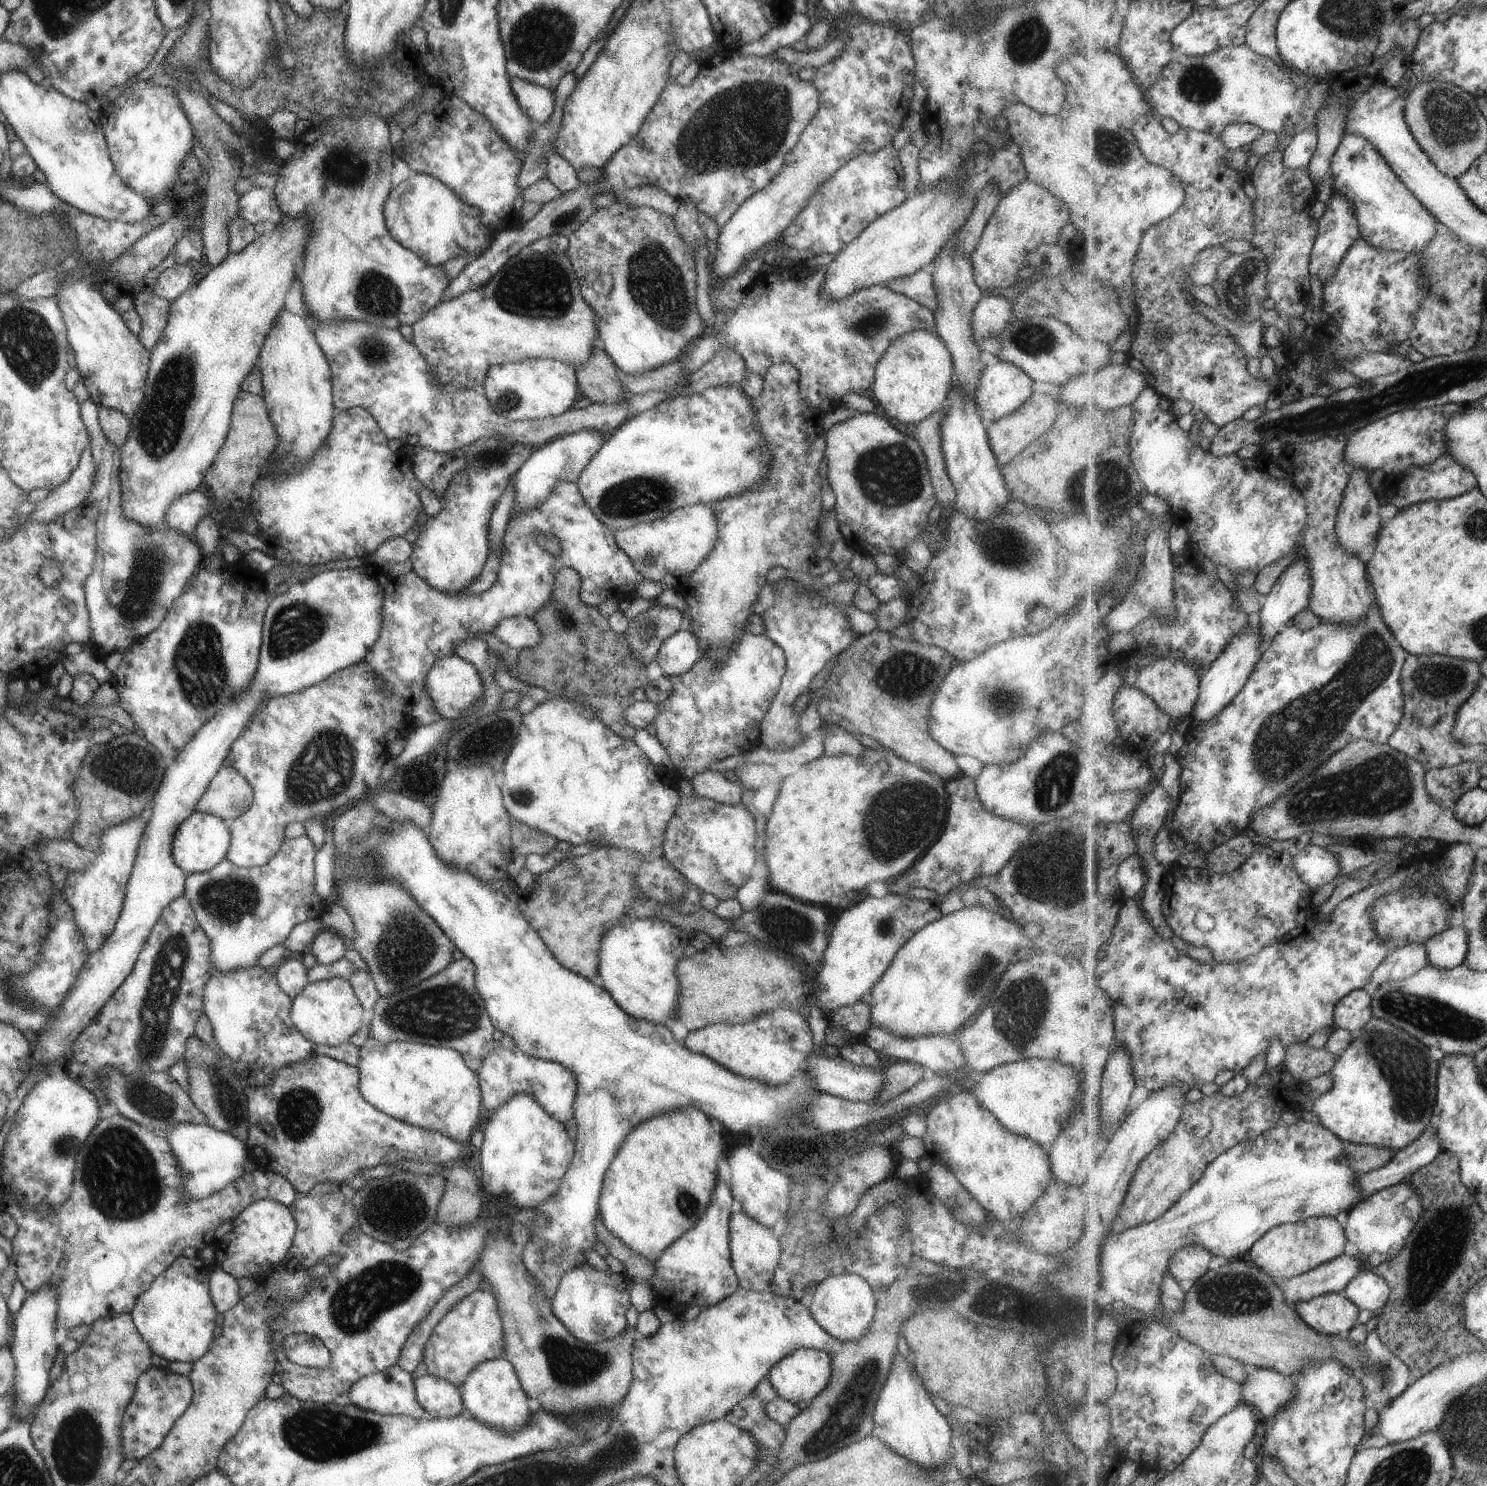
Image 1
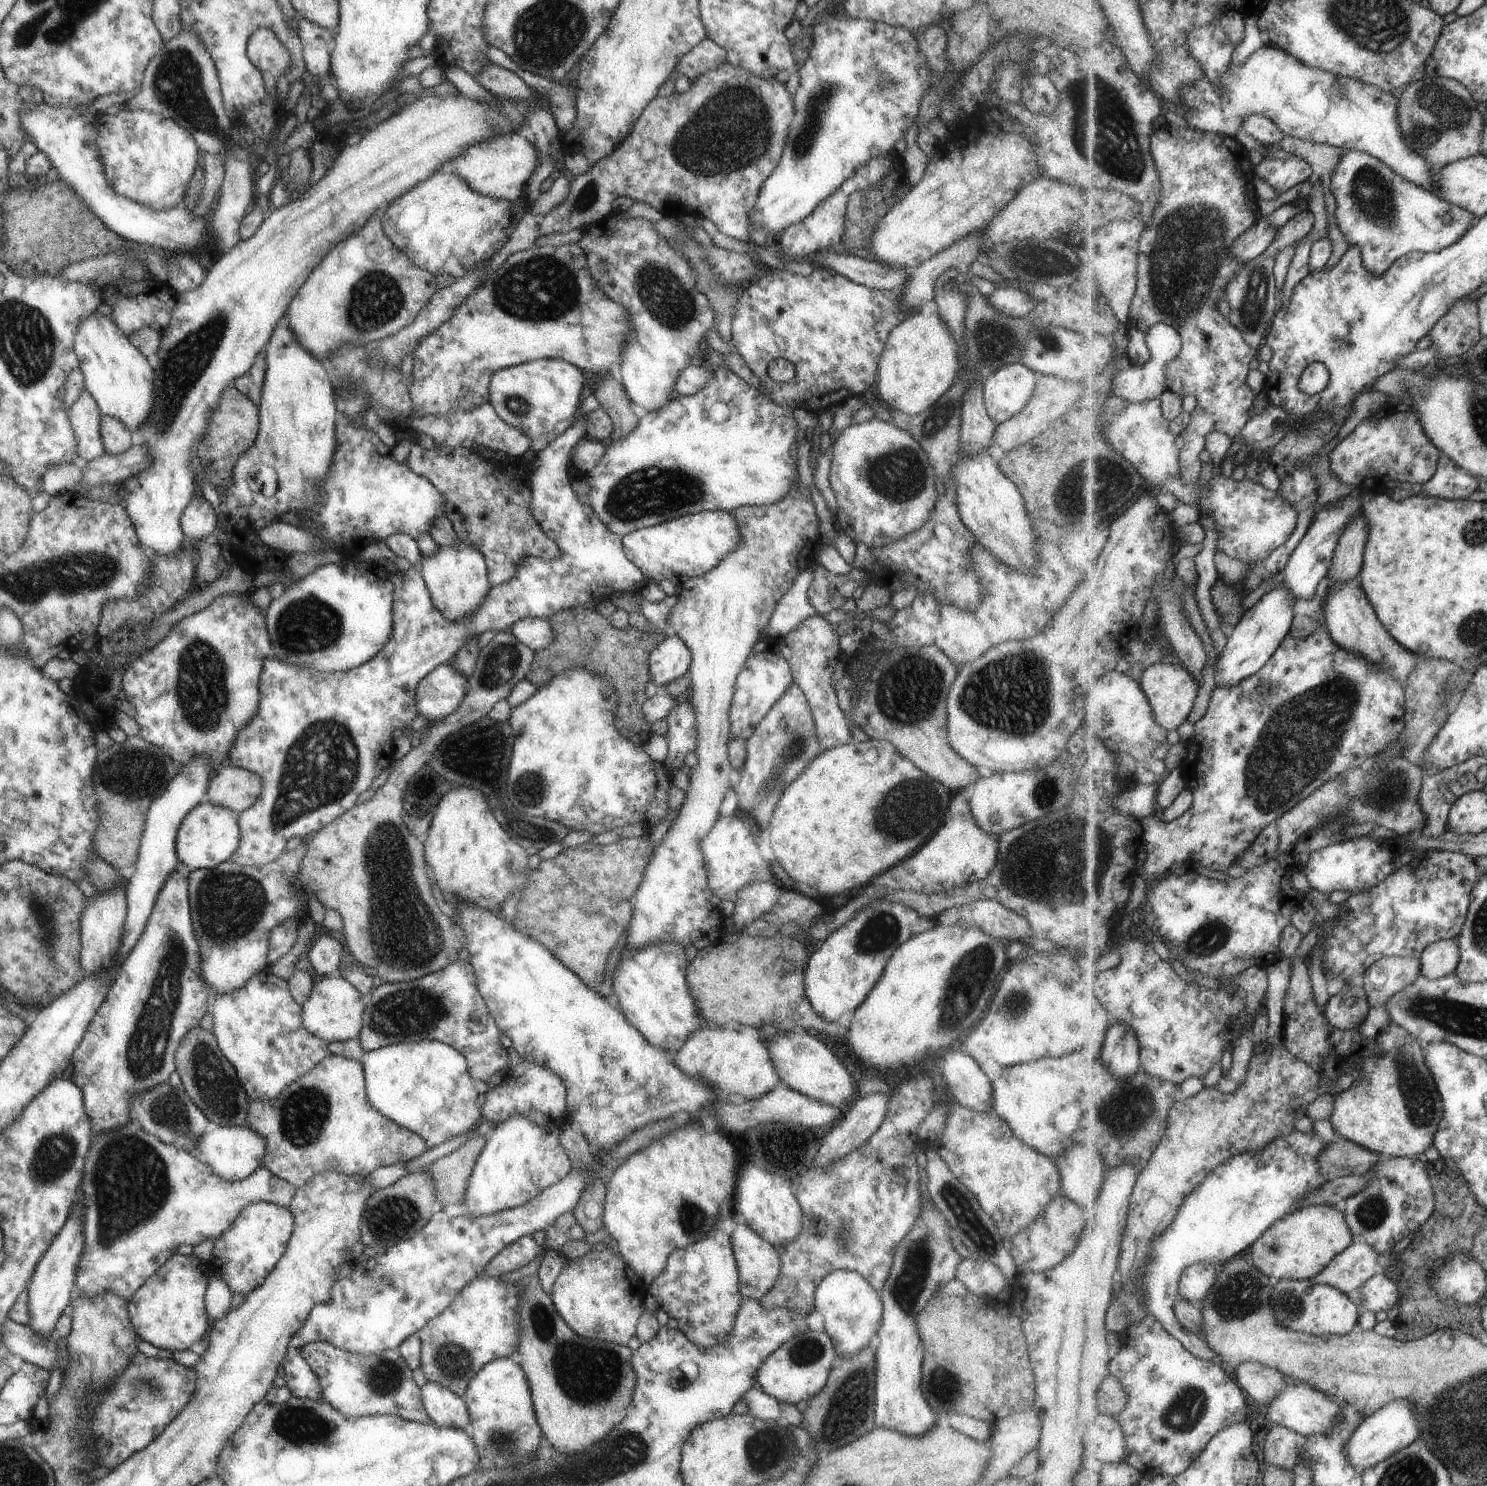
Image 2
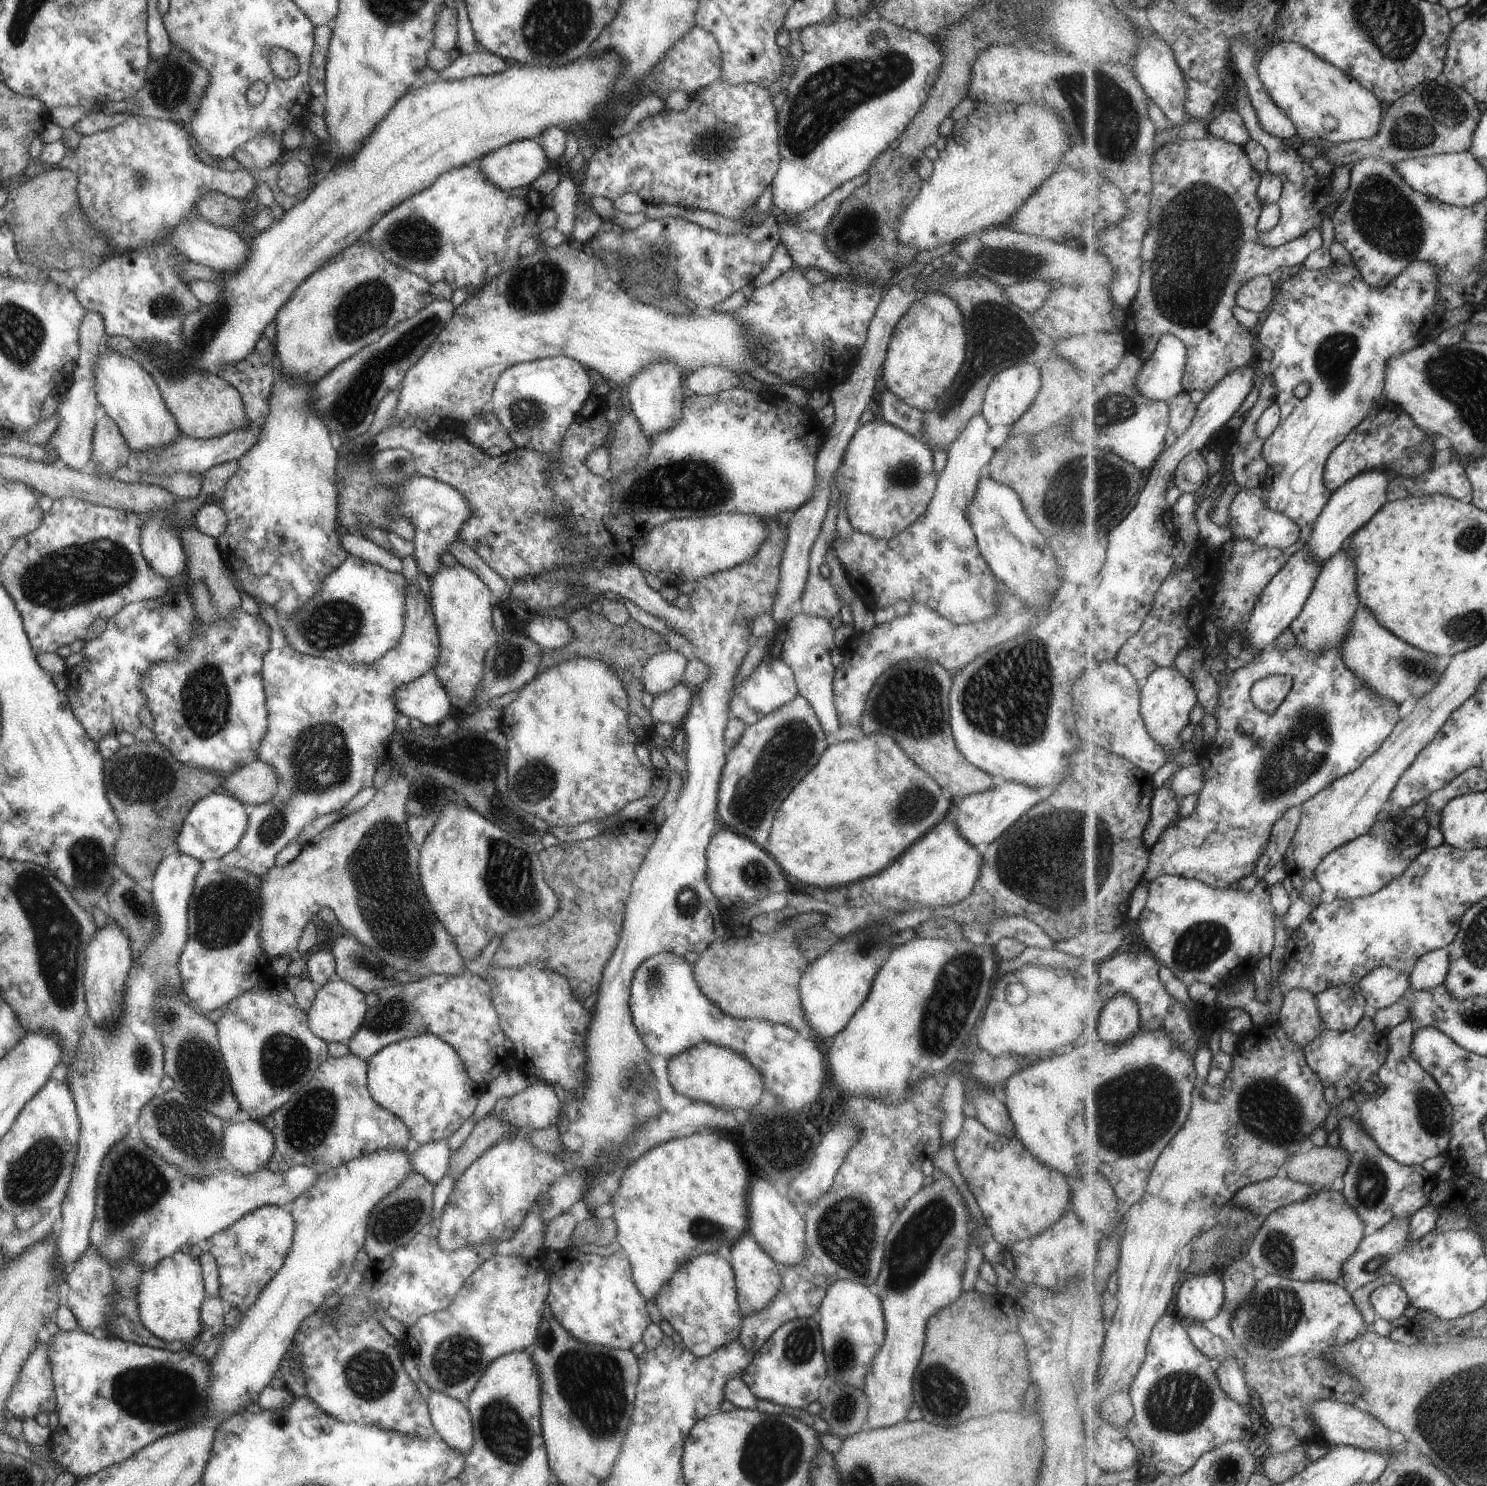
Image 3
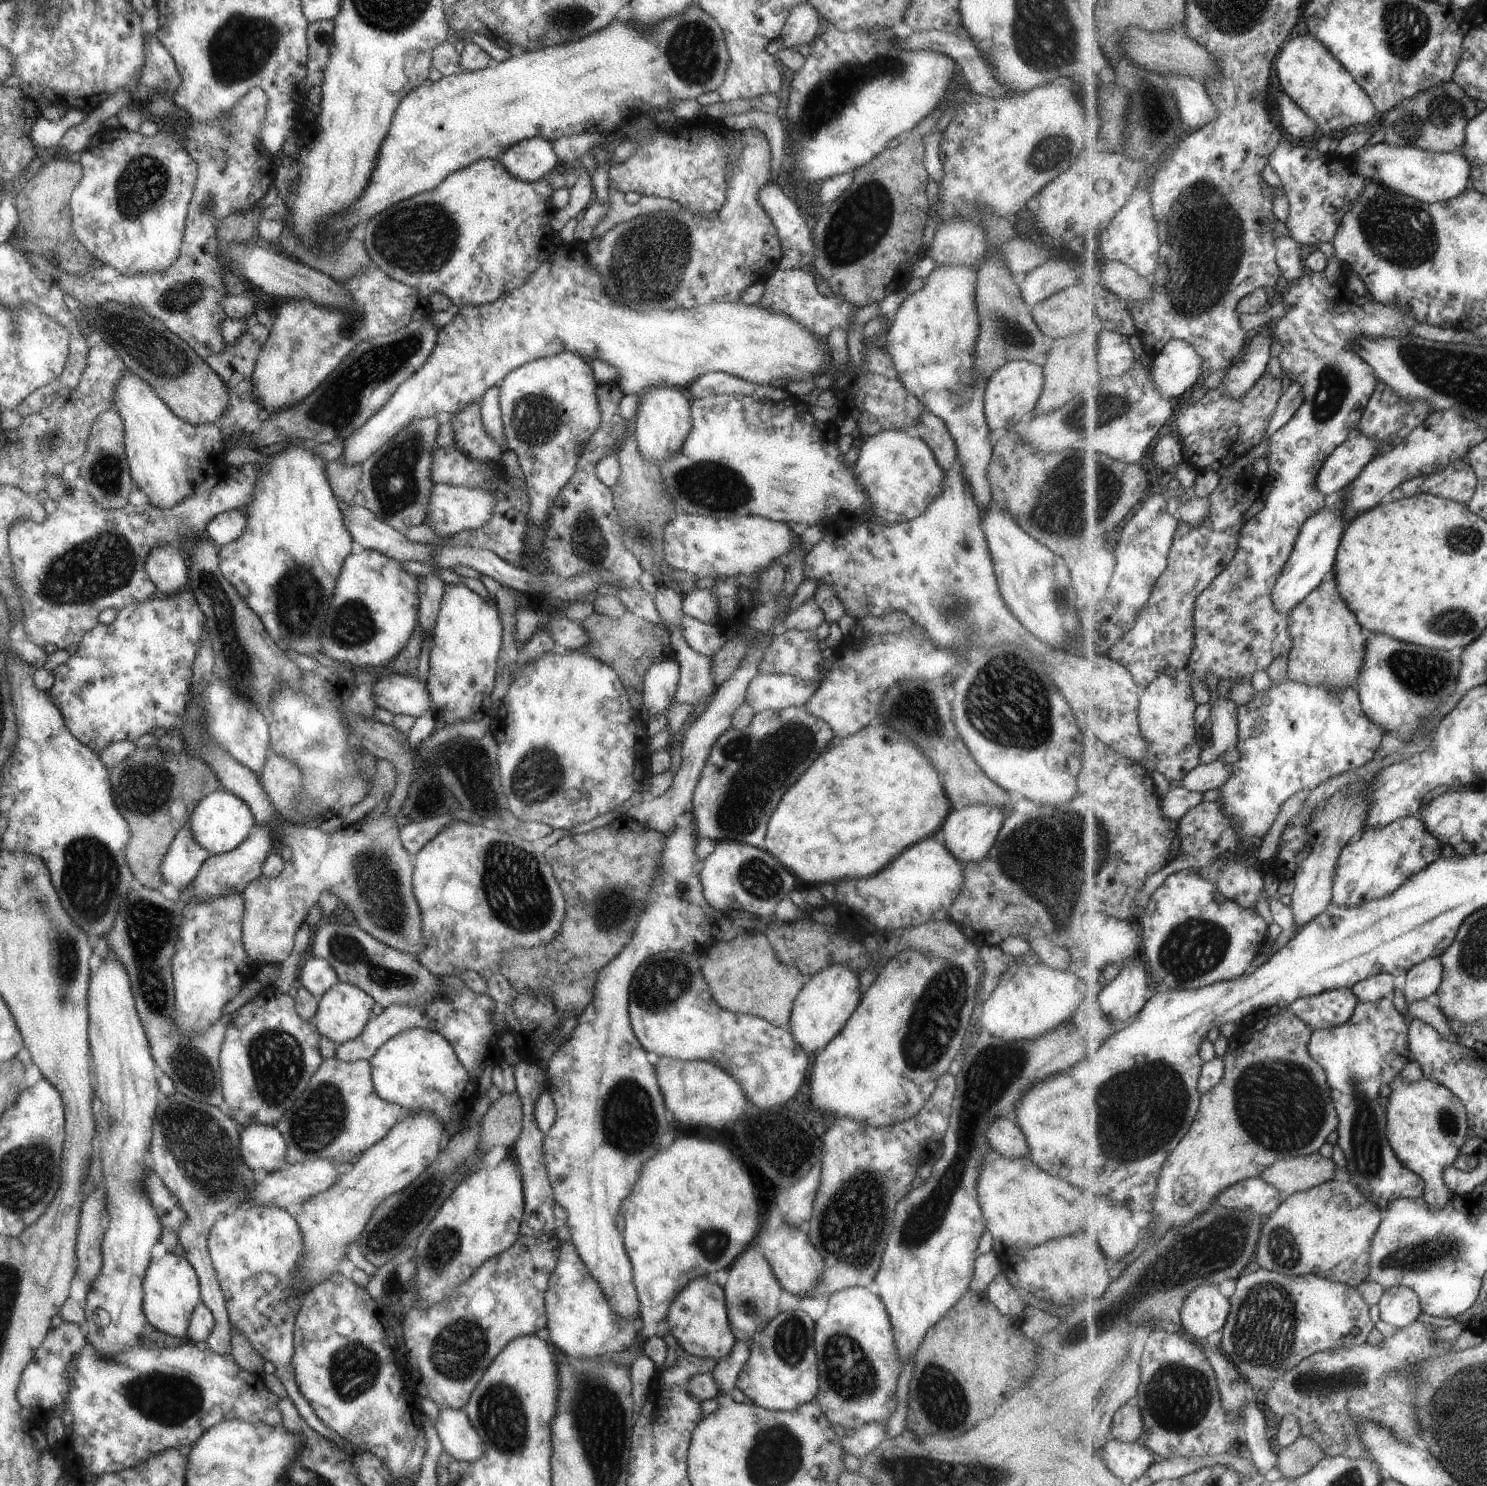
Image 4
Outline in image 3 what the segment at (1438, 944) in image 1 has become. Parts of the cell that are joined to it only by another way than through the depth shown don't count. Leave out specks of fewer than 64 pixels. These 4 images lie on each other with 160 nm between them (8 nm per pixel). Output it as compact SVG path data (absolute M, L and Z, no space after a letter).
M1445 948L1427 952L1415 964L1413 973L1409 975L1411 990L1431 990L1445 985L1451 968L1451 952Z

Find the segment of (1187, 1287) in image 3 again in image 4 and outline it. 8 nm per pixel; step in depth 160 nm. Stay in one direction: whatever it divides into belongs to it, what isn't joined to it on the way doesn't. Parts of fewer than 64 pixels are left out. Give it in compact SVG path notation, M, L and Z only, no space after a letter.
M1199 1284L1195 1291L1187 1298L1184 1308L1180 1312L1180 1329L1183 1330L1186 1335L1191 1336L1199 1344L1204 1344L1207 1336L1223 1331L1226 1327L1226 1323L1230 1318L1231 1302L1219 1292L1219 1286L1217 1284Z

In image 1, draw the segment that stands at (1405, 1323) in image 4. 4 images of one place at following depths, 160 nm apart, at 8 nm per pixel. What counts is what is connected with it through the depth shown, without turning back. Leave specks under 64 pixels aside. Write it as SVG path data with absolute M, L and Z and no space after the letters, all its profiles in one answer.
M1375 1270L1361 1271L1341 1294L1352 1300L1360 1309L1368 1309L1380 1317L1390 1300L1390 1284Z

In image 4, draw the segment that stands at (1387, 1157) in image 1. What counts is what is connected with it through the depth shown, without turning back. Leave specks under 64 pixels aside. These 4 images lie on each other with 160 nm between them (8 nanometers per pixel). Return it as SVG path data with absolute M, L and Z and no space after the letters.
M1318 1153L1290 1157L1267 1168L1260 1178L1277 1188L1283 1198L1290 1198L1298 1191L1307 1191L1336 1179L1336 1165L1331 1158L1323 1158Z

